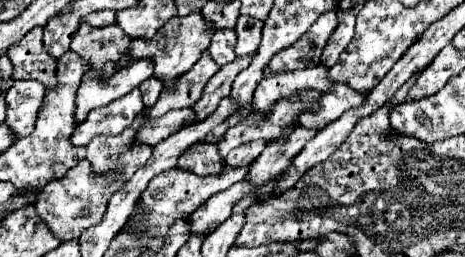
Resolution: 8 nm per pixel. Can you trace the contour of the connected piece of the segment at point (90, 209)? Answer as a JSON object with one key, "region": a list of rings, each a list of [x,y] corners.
{"region":[[[82,160],[62,180],[50,182],[40,192],[40,200],[36,204],[36,212],[38,212],[38,216],[42,216],[42,220],[46,220],[48,228],[60,240],[80,238],[80,234],[86,228],[90,228],[90,226],[98,224],[98,220],[102,220],[104,210],[106,210],[106,200],[110,198],[110,194],[114,194],[122,186],[124,186],[124,182],[118,180],[118,178],[94,176],[92,168],[90,168],[90,162]]]}

